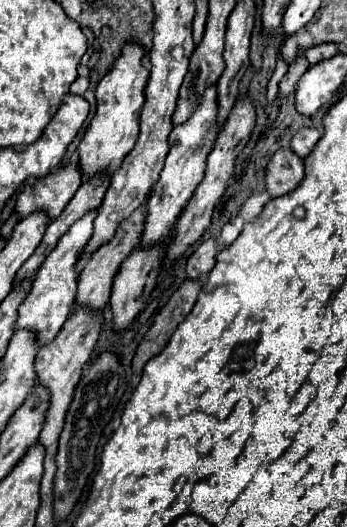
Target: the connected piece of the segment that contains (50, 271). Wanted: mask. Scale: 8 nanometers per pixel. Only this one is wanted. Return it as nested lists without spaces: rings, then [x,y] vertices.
[[[96,209],[88,211],[82,219],[78,219],[68,233],[64,233],[54,247],[54,251],[46,257],[46,261],[40,265],[36,279],[32,283],[32,289],[24,303],[18,309],[18,321],[16,321],[16,331],[18,329],[30,329],[36,333],[40,345],[46,345],[52,337],[58,335],[60,327],[68,319],[68,315],[74,309],[74,299],[76,299],[76,285],[78,285],[78,263],[80,263],[80,251],[88,245],[92,231],[94,231],[94,219],[96,219]]]

